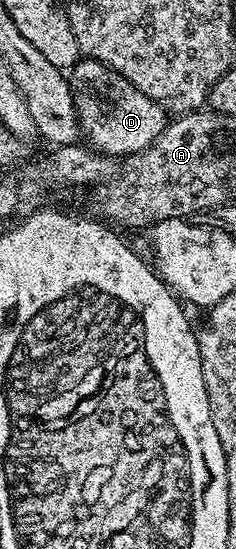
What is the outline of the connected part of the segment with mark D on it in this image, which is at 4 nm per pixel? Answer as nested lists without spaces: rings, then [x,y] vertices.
[[[81,58],[70,69],[70,83],[76,116],[80,120],[80,131],[83,139],[95,151],[102,152],[105,156],[127,158],[149,148],[164,133],[164,105],[146,98],[142,90],[126,82],[126,78],[122,78],[122,74],[118,74],[110,66],[97,60]]]

